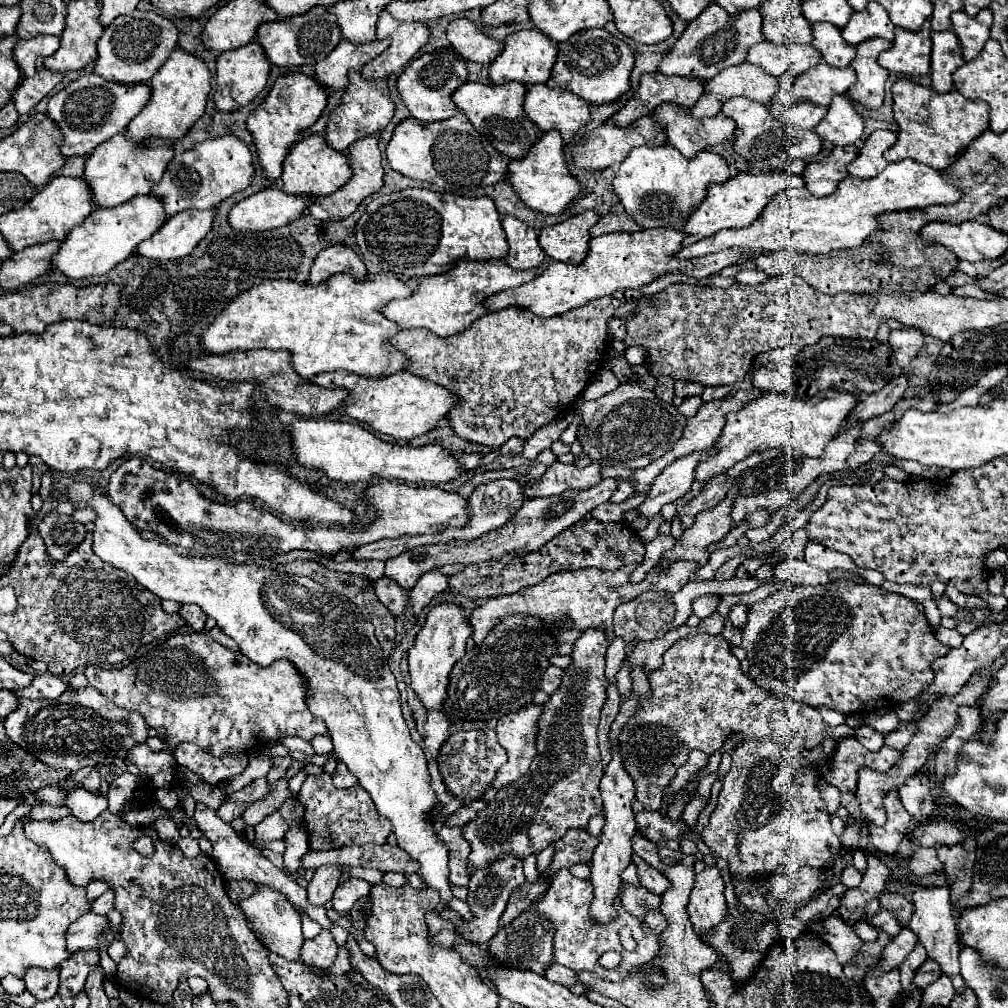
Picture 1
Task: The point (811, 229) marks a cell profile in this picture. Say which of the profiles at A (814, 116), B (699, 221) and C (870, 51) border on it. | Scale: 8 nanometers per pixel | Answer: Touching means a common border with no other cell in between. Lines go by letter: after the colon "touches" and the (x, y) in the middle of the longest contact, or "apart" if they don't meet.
A: apart
B: touches (749, 223)
C: apart

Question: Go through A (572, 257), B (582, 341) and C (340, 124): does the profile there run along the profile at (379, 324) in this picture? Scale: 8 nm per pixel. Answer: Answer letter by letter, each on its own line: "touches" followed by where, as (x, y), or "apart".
A: apart
B: touches (398, 349)
C: apart

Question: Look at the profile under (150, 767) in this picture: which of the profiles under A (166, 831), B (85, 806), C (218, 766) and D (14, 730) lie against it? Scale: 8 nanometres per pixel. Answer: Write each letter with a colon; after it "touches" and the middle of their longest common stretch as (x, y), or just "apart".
A: apart
B: apart
C: touches (174, 758)
D: touches (135, 745)

